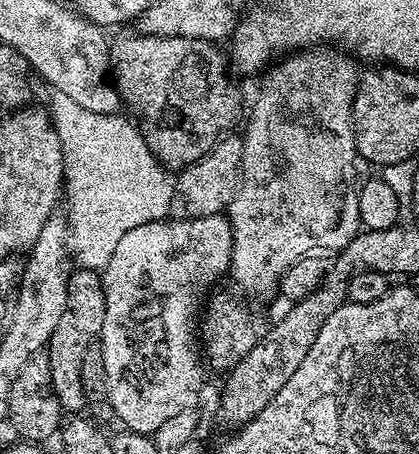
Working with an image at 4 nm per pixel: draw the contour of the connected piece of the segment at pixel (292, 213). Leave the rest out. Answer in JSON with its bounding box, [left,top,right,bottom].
[225,49,361,295]

